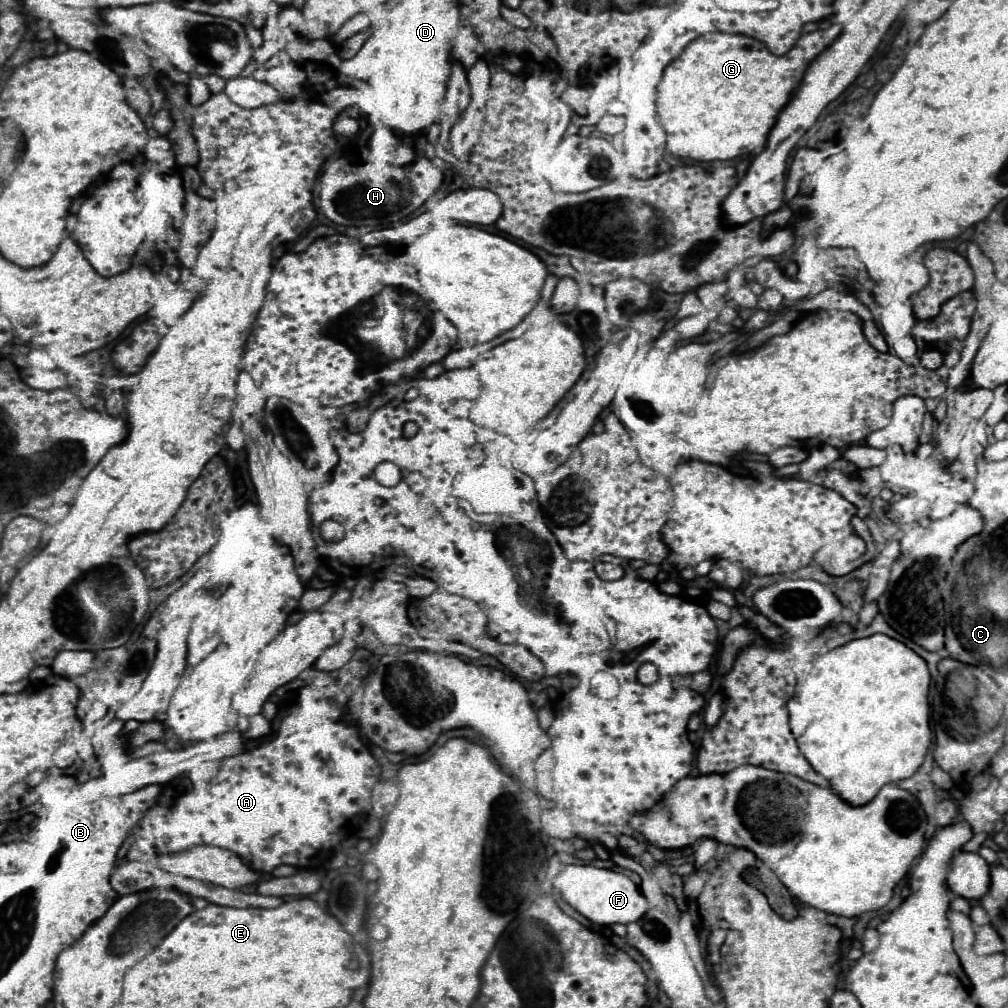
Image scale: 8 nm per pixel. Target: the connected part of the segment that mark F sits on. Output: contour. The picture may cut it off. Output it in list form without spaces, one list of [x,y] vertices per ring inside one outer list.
[[[566,866],[556,878],[554,888],[560,890],[564,902],[568,902],[574,910],[586,916],[590,922],[600,926],[612,924],[632,924],[640,920],[648,910],[648,900],[640,892],[640,888],[624,874],[616,870],[602,870],[594,866]]]

